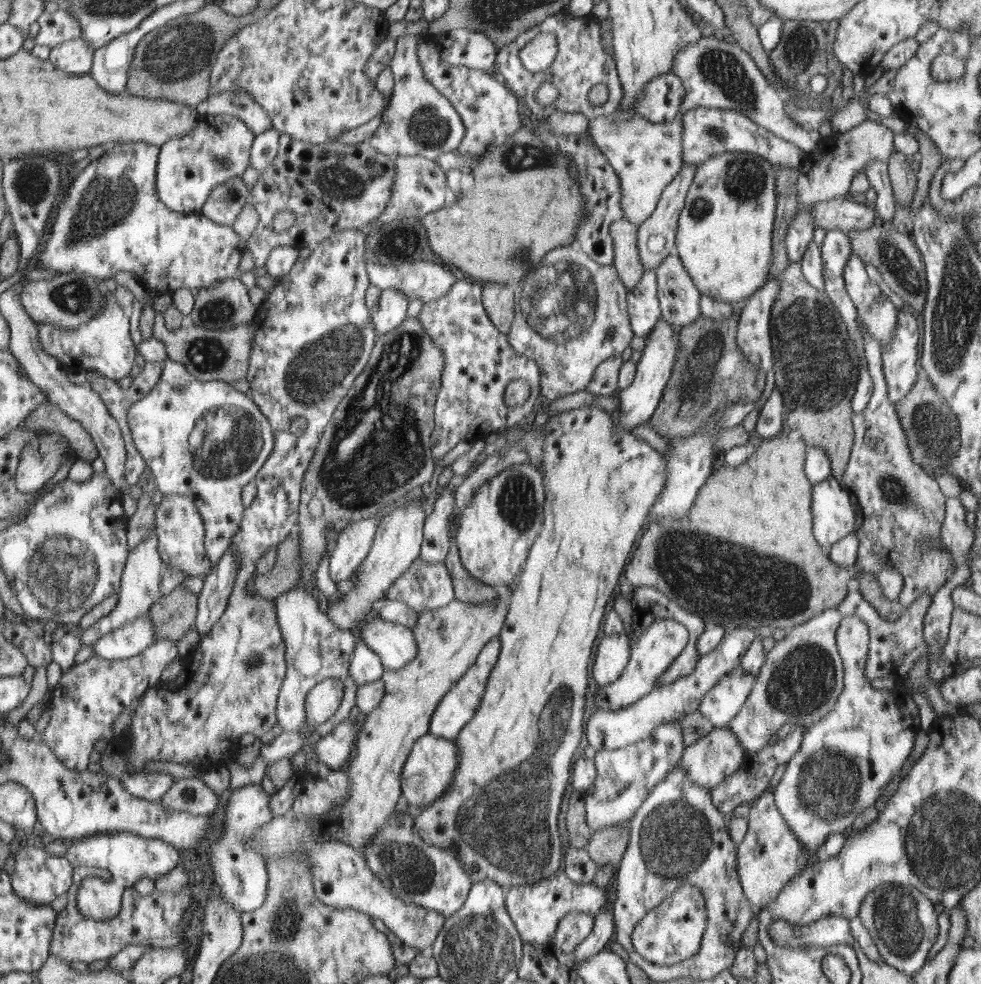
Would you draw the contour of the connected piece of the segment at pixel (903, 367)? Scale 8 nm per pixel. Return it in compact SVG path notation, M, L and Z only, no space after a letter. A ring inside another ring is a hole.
M910 307L898 311L896 327L888 349L881 353L883 374L888 385L888 399L896 403L906 396L916 383L918 373L918 342L921 339L922 325L920 319Z

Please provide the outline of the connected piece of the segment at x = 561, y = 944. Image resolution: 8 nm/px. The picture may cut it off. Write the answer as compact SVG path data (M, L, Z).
M571 913L559 922L552 944L565 953L573 953L575 948L584 942L595 926L595 915Z

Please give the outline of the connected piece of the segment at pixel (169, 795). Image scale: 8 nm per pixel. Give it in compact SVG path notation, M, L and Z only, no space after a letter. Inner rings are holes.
M200 778L174 780L171 788L160 798L160 805L172 811L186 811L204 816L215 812L220 796L213 792Z

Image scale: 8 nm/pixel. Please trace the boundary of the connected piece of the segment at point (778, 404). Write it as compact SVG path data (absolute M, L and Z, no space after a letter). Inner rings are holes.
M775 387L767 402L759 409L755 430L766 440L783 433L785 431L785 423L786 408L783 393Z

